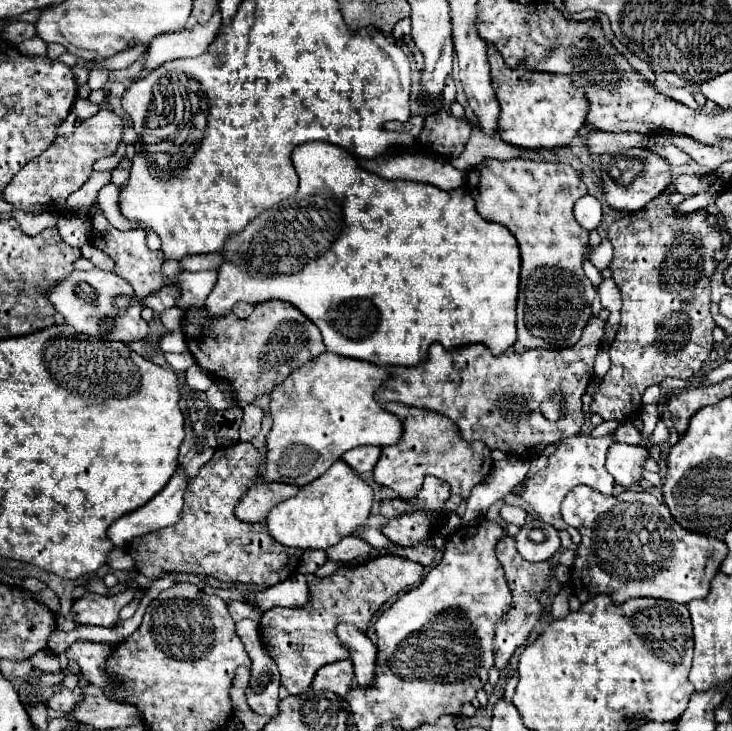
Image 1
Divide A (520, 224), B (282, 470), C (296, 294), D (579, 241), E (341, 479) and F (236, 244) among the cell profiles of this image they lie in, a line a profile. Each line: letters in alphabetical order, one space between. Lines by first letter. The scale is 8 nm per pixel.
A D
B
C F
E

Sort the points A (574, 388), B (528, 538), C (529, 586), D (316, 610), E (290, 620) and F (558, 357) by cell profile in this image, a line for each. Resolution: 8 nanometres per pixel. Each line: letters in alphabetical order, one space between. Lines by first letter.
A F
B
C
D E

